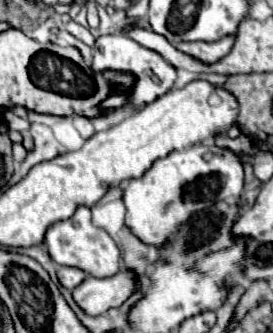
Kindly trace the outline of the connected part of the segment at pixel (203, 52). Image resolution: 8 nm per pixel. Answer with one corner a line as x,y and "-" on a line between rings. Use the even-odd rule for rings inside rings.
225,36
217,42
181,42
177,48
181,52
187,52
189,56
203,60
205,64
213,64
215,60
221,60
223,56
227,56
233,40
235,40
233,36

